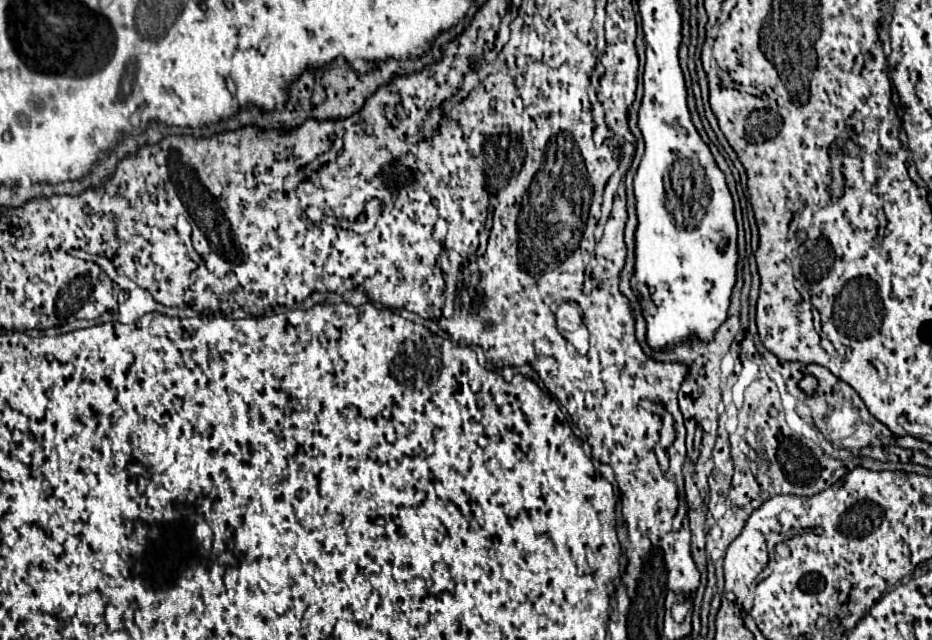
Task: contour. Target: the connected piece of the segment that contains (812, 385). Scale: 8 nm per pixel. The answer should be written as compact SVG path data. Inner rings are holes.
M803 375L803 379L797 383L797 387L805 393L805 395L815 395L815 391L817 391L817 379L813 377L813 375Z

